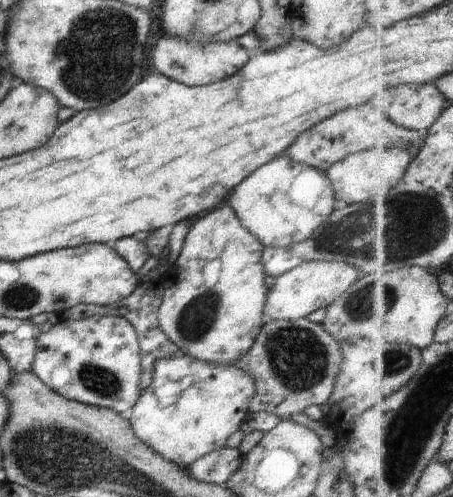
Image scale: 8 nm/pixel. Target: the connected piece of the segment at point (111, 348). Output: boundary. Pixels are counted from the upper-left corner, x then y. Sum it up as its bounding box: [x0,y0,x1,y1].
[30,314,143,413]

